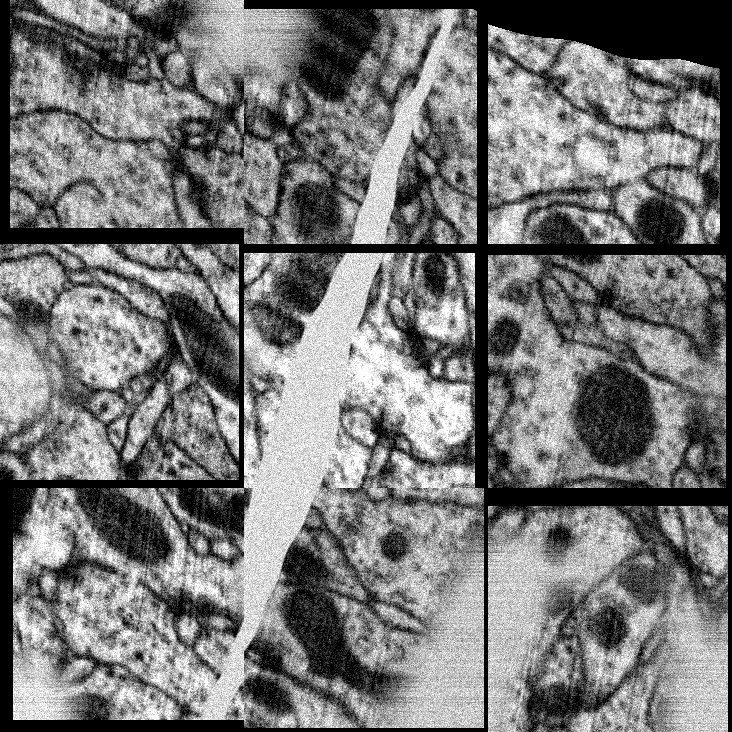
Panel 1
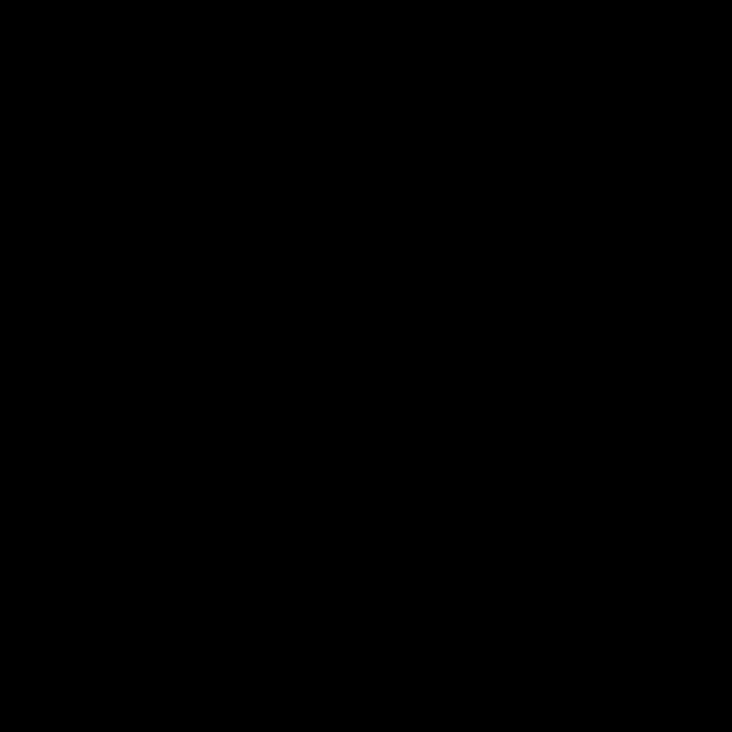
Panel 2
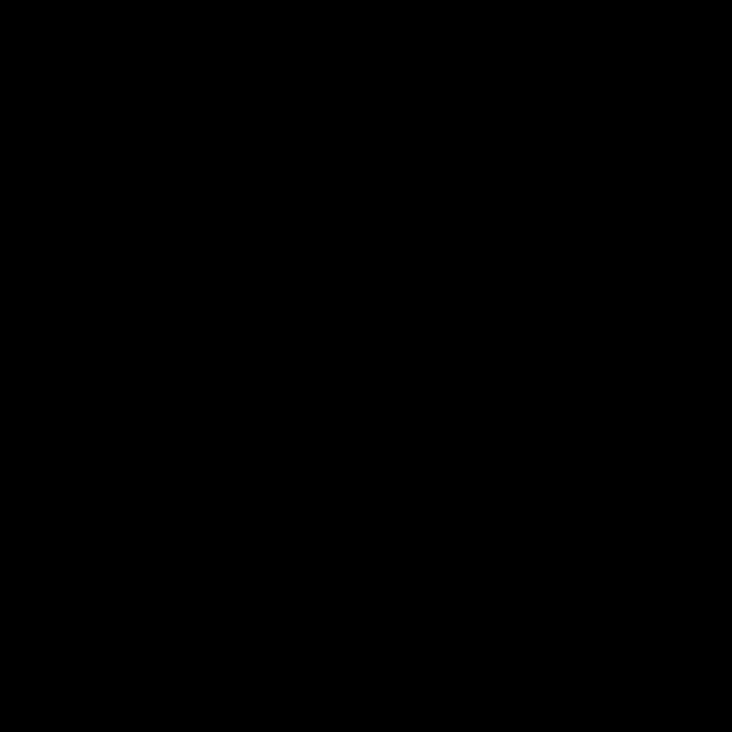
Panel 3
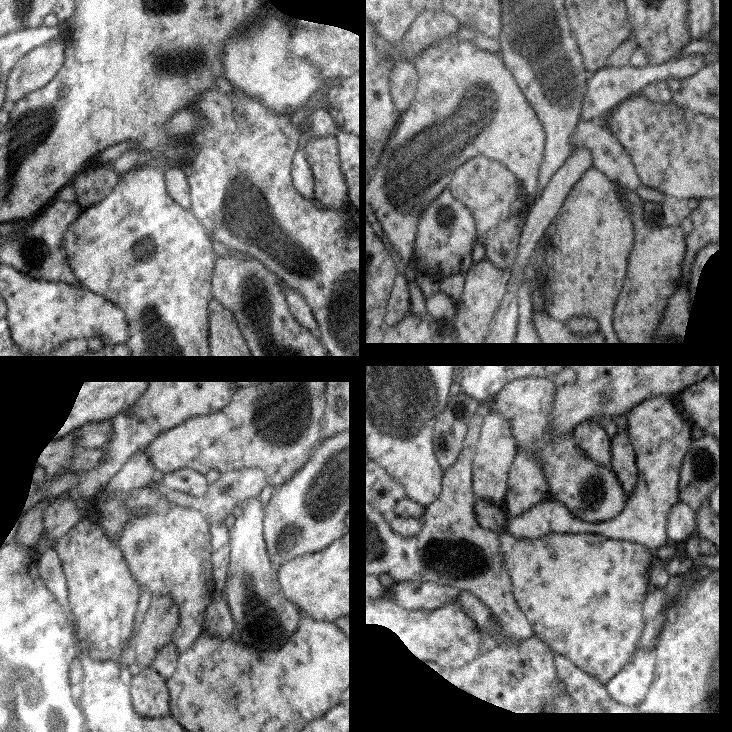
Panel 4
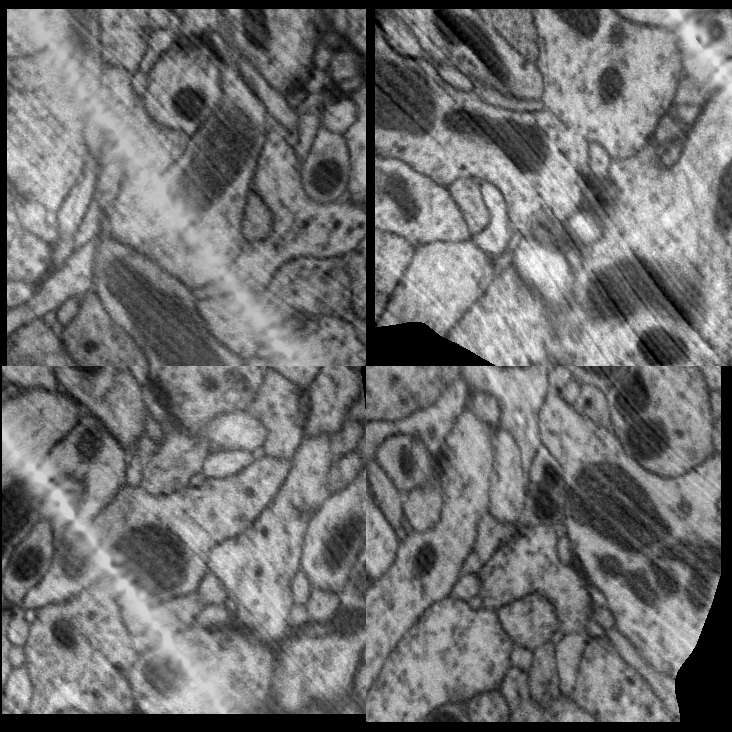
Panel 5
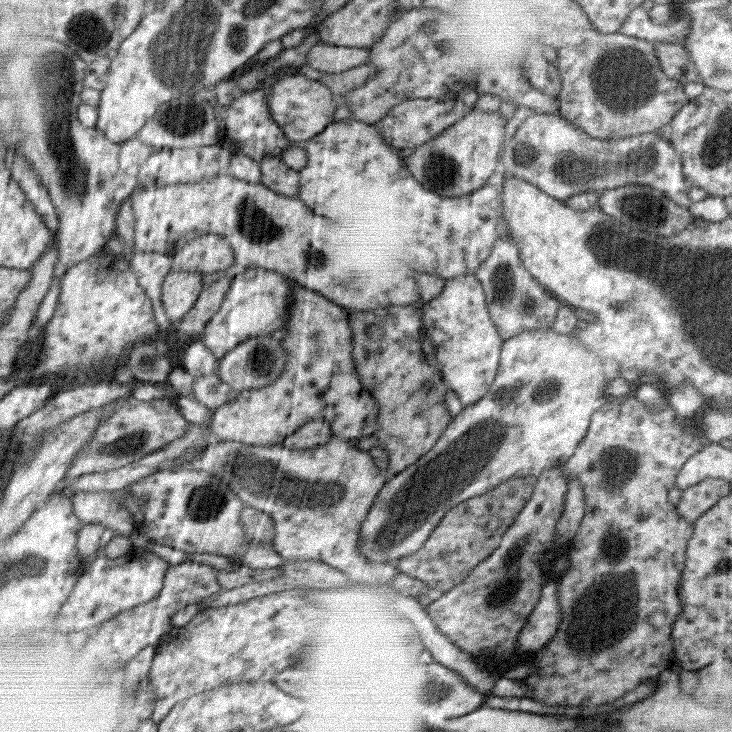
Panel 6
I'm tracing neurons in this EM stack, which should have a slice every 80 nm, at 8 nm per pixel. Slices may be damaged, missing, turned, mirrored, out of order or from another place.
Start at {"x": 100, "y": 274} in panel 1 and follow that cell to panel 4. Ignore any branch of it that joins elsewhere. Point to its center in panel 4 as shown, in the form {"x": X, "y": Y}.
{"x": 609, "y": 157}

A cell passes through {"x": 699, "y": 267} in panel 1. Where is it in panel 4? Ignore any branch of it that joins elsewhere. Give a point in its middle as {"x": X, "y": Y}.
{"x": 494, "y": 453}

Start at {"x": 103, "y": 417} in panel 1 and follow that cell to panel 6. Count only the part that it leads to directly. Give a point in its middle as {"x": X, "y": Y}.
{"x": 432, "y": 693}

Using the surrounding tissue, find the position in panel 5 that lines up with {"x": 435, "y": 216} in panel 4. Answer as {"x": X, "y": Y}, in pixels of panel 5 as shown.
{"x": 196, "y": 101}

